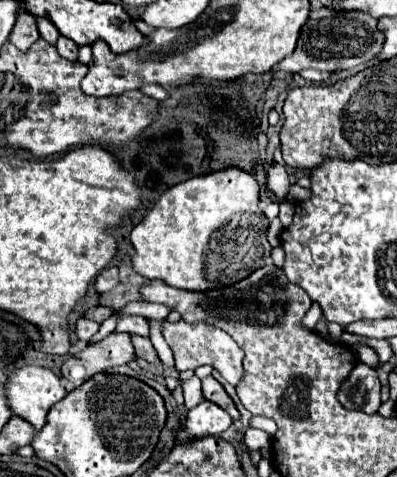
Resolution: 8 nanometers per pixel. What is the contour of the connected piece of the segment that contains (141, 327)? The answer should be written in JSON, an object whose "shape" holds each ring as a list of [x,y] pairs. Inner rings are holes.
{"shape":[[[122,314],[118,317],[116,332],[127,332],[148,337],[148,321],[142,316]]]}

